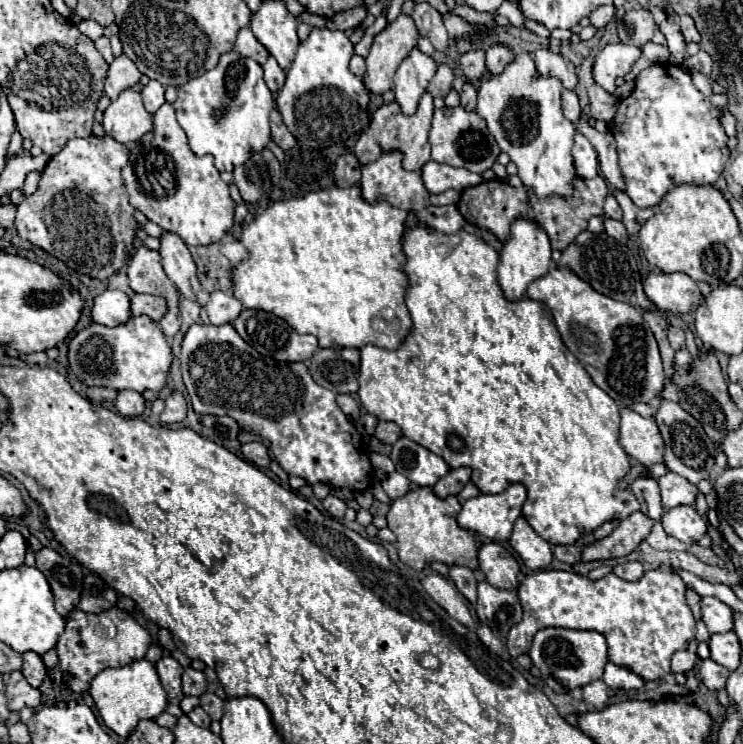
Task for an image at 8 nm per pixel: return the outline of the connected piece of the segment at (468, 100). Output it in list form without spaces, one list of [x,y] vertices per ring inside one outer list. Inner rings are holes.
[[[472,83],[464,85],[464,91],[460,93],[460,105],[466,107],[466,111],[474,111],[476,109],[476,89]]]

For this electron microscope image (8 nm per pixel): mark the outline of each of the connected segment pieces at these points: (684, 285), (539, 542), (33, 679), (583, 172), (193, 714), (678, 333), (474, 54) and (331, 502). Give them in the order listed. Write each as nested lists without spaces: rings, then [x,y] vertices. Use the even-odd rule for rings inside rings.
[[[650,273],[644,281],[644,291],[660,311],[670,313],[692,313],[704,299],[698,283],[686,273]]]
[[[518,517],[510,535],[512,549],[522,557],[528,569],[546,569],[552,561],[552,547],[534,533],[524,517]]]
[[[28,651],[28,653],[24,653],[22,655],[22,659],[24,659],[24,665],[22,665],[22,673],[24,673],[24,677],[26,677],[26,681],[32,685],[32,687],[40,687],[42,685],[42,681],[44,681],[44,677],[46,677],[46,667],[44,667],[44,663],[42,663],[42,657],[38,655],[38,653],[32,653],[32,651]]]
[[[576,133],[576,143],[574,143],[574,165],[580,177],[588,179],[588,177],[596,177],[598,175],[598,155],[596,149],[592,147],[592,143]]]
[[[196,707],[196,709],[192,709],[190,713],[188,713],[188,717],[190,717],[190,721],[194,723],[194,725],[200,725],[200,727],[209,728],[212,720],[208,717],[208,713],[202,709],[202,707]]]
[[[670,327],[670,331],[668,331],[668,339],[670,339],[672,349],[676,349],[676,351],[686,347],[686,343],[684,343],[684,331],[678,329],[678,327]]]
[[[476,49],[476,51],[468,51],[460,57],[460,69],[466,75],[468,81],[480,81],[486,73],[486,65],[484,65],[484,51]]]
[[[328,495],[324,501],[322,501],[324,509],[334,517],[334,519],[344,519],[344,513],[346,513],[346,503],[340,501],[338,497],[332,497]]]

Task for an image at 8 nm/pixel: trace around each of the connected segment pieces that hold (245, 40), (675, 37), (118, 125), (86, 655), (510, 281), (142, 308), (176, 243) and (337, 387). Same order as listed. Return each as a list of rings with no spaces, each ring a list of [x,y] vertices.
[[[244,27],[240,33],[238,33],[238,39],[236,39],[236,45],[234,49],[242,55],[242,57],[248,57],[248,59],[254,59],[256,63],[264,65],[266,59],[268,59],[268,51],[262,43],[258,43],[258,39],[254,37],[254,33]]]
[[[668,15],[668,19],[660,25],[660,31],[666,35],[668,49],[670,49],[670,61],[674,65],[680,65],[686,57],[686,43],[684,43],[684,37],[682,37],[680,27],[676,23],[676,17]]]
[[[126,89],[116,101],[104,111],[104,131],[118,143],[138,141],[142,135],[152,131],[152,115],[144,109],[140,93]]]
[[[110,607],[102,613],[84,613],[80,609],[70,611],[70,619],[66,619],[66,631],[56,645],[58,653],[58,671],[66,671],[70,675],[70,691],[84,693],[90,689],[92,679],[108,669],[108,667],[124,667],[132,661],[138,661],[146,655],[152,643],[150,633],[136,623],[136,619],[118,607]]]
[[[516,219],[512,223],[512,237],[510,241],[504,243],[504,249],[500,253],[500,263],[498,263],[498,283],[510,301],[518,301],[526,295],[526,287],[534,281],[540,279],[550,271],[552,263],[552,249],[548,235],[528,219]]]
[[[130,293],[132,303],[132,315],[148,315],[154,321],[160,321],[166,313],[166,301],[156,295],[144,295],[144,293]]]
[[[164,233],[160,239],[160,257],[162,257],[162,267],[168,275],[168,279],[178,287],[178,291],[190,299],[196,301],[196,295],[202,291],[202,285],[196,275],[196,263],[186,247],[186,243],[174,235],[174,233]]]
[[[318,349],[310,359],[310,375],[314,381],[334,393],[358,391],[358,349]]]

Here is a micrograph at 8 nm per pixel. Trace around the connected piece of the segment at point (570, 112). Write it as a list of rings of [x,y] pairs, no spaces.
[[[564,89],[562,91],[562,111],[568,121],[576,121],[580,117],[580,105],[578,105],[578,95],[574,91]]]

